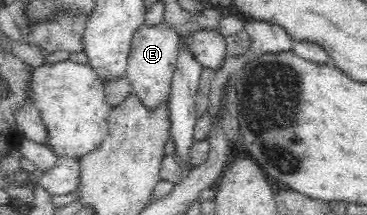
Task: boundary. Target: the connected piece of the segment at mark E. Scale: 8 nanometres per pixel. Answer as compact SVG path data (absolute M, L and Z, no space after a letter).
M164 22L156 27L144 24L133 37L126 77L130 81L132 93L148 110L156 110L162 104L169 104L172 92L172 77L177 68L181 36L176 35L172 28Z

